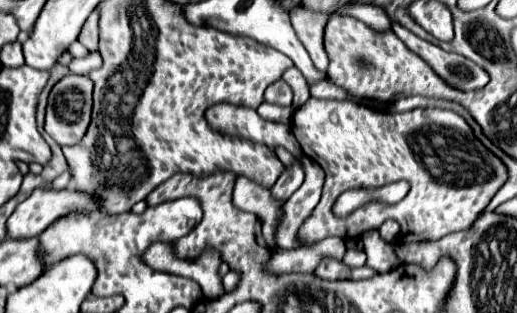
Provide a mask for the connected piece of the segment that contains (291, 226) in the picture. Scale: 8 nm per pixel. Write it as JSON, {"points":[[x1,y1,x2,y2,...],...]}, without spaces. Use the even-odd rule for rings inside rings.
{"points":[[303,157,305,167,305,181,299,187,295,195,289,197,285,203,285,217,281,219,281,227,277,229,277,249,279,245,291,245,293,249,303,247,303,243,297,239,299,227,305,223,305,219,311,215,313,207,319,203,321,187,323,187,323,171,317,167,317,163]]}

